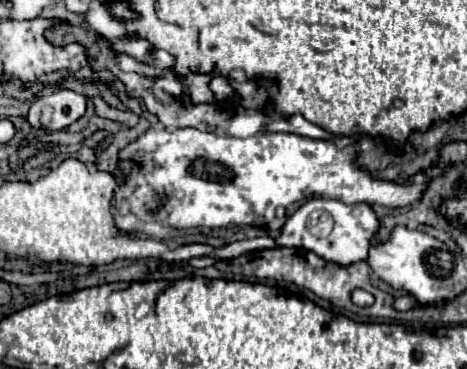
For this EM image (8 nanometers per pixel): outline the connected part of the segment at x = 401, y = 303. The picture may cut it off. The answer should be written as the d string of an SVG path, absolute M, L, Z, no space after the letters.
M404 295L404 297L398 297L398 299L394 301L394 309L396 309L396 311L410 311L410 309L414 309L414 307L420 307L420 303L418 303L412 295Z

